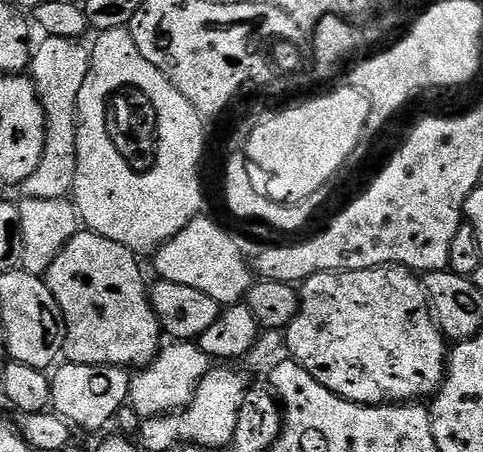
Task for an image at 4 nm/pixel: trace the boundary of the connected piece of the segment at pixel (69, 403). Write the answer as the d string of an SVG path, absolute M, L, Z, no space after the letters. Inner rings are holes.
M62 363L62 366L55 374L52 375L52 409L54 413L63 416L79 430L87 430L95 432L103 429L108 423L116 417L118 411L126 405L129 399L129 390L132 384L132 377L130 373L120 366L95 366L95 365L79 365L75 363Z

